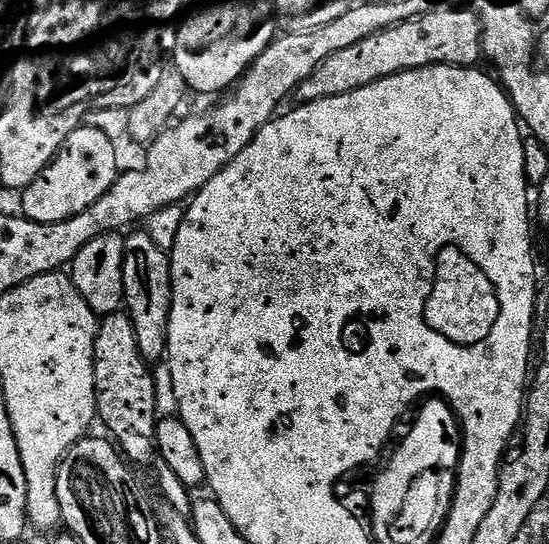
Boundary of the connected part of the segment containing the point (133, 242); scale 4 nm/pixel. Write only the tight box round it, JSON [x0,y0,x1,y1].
[124,233,172,364]

